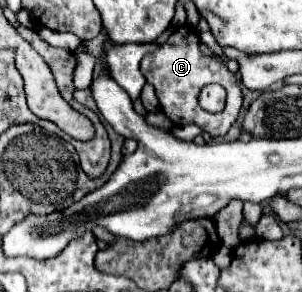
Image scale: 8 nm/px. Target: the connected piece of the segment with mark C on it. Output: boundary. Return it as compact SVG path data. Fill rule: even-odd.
M179 27L177 31L171 33L171 37L163 45L159 45L153 53L147 53L141 59L141 71L143 71L145 79L155 87L163 113L177 127L195 123L195 125L203 127L211 137L219 137L229 131L229 127L235 123L235 119L241 111L242 92L235 74L230 72L219 59L209 59L209 57L201 55L199 35L195 31L191 31L189 27ZM159 57L161 57L161 63L159 63ZM207 83L221 83L227 91L227 105L221 113L203 111L197 103L197 95L199 95L201 87Z

